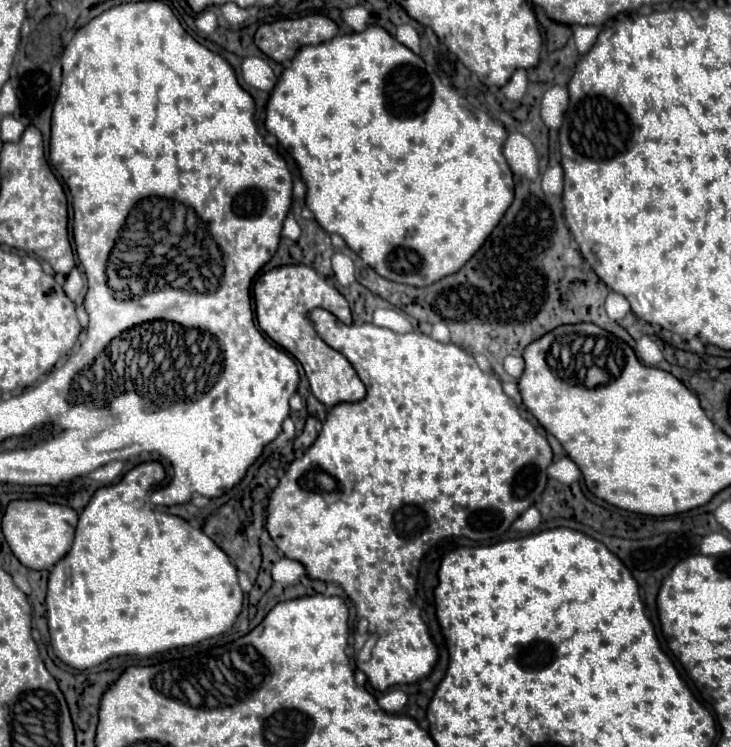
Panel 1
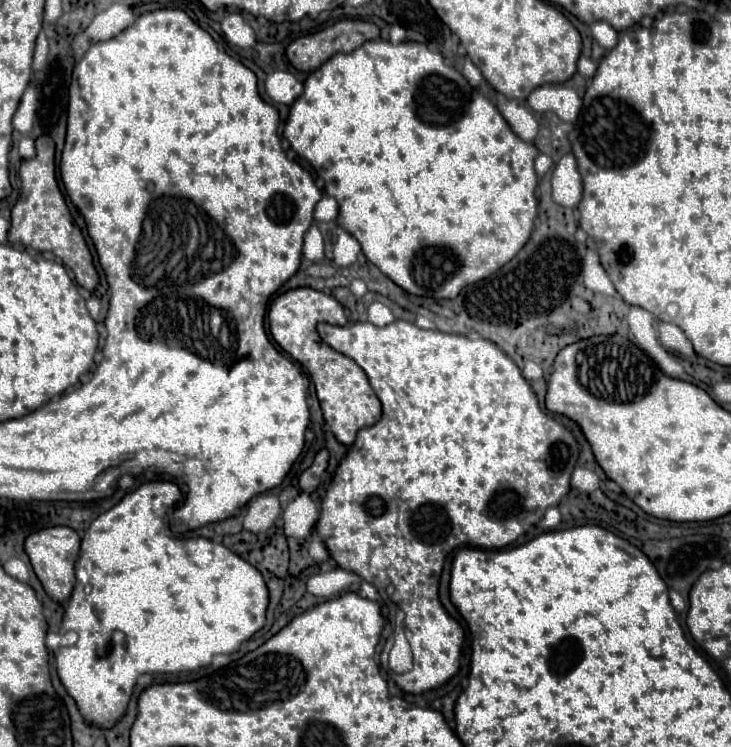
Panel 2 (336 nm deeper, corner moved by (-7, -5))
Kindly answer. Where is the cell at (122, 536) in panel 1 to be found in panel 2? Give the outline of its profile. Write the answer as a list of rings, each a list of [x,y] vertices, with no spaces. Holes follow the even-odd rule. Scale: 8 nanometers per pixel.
[[[155,480],[143,484],[137,490],[127,492],[117,506],[95,518],[82,534],[79,558],[75,564],[77,582],[61,622],[61,634],[66,632],[61,635],[64,639],[61,646],[67,648],[59,648],[55,652],[55,662],[61,684],[77,702],[79,712],[91,726],[115,728],[127,712],[133,686],[141,674],[173,674],[203,668],[211,664],[215,654],[235,652],[245,640],[265,626],[269,592],[261,572],[219,542],[200,536],[173,537],[174,534],[166,527],[167,512],[182,499],[179,488],[171,482]],[[75,612],[79,612],[77,633],[71,627],[71,616],[75,616]],[[117,630],[123,632],[123,646],[113,650],[113,634]]]

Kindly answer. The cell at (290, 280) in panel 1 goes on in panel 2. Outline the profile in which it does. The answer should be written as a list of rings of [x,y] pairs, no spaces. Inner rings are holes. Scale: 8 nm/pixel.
[[[313,288],[289,290],[277,296],[269,308],[269,330],[271,330],[273,340],[293,360],[297,360],[303,368],[307,368],[313,378],[317,398],[321,402],[323,430],[335,434],[335,438],[341,444],[351,446],[359,430],[373,426],[381,418],[381,402],[375,396],[373,388],[369,386],[365,372],[351,358],[323,344],[323,340],[317,334],[319,322],[345,326],[347,318],[345,318],[343,306],[333,296],[327,296]]]

